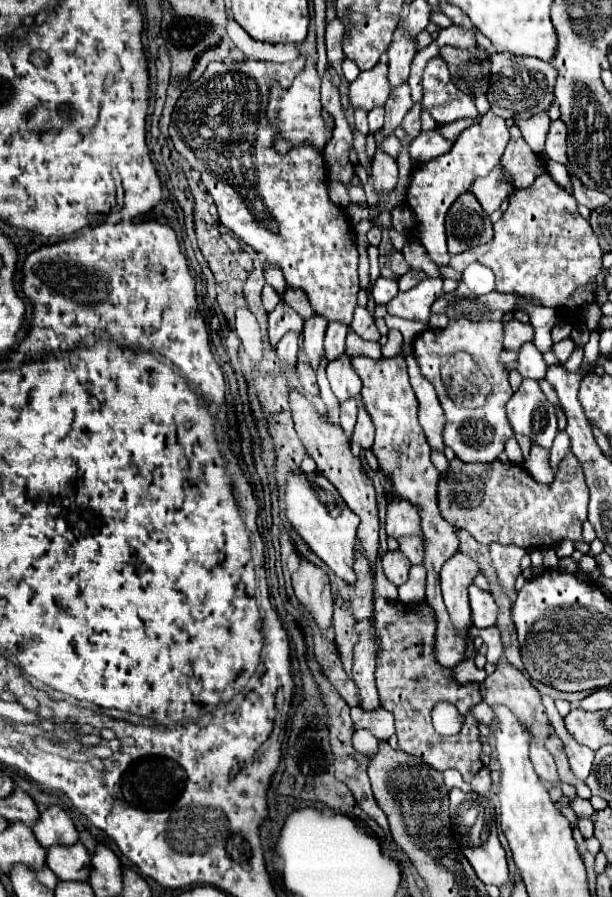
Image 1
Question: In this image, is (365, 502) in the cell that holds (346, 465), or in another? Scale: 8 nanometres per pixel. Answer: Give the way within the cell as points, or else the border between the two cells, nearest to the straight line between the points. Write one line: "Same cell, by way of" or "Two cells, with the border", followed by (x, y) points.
Same cell, by way of (358, 494)

